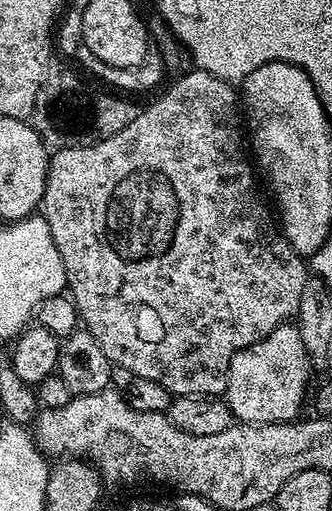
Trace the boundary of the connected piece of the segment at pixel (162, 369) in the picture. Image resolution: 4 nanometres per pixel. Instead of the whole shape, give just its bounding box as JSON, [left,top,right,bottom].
[41,68,309,398]

